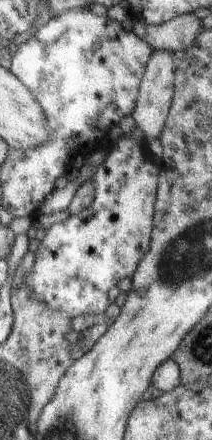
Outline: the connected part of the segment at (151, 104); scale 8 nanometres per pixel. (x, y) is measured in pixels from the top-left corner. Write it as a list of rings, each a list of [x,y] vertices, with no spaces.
[[[155,50],[145,66],[146,69],[138,88],[138,98],[132,111],[132,117],[136,126],[139,126],[139,130],[145,134],[146,144],[161,134],[172,105],[177,65],[174,55],[173,52],[167,52],[167,50]]]

